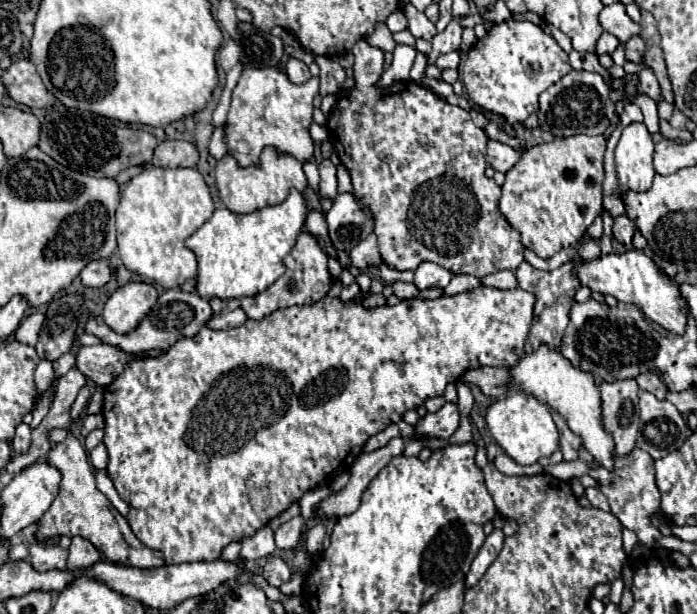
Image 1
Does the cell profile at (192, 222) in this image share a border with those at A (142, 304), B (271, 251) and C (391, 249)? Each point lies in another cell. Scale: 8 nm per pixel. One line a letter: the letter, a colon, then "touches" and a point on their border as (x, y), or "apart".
A: touches (153, 283)
B: touches (192, 234)
C: apart

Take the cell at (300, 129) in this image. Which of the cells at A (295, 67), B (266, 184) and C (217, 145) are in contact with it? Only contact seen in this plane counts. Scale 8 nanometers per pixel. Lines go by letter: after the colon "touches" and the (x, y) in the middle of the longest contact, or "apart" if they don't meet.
A: touches (295, 82)
B: touches (260, 155)
C: touches (225, 140)

